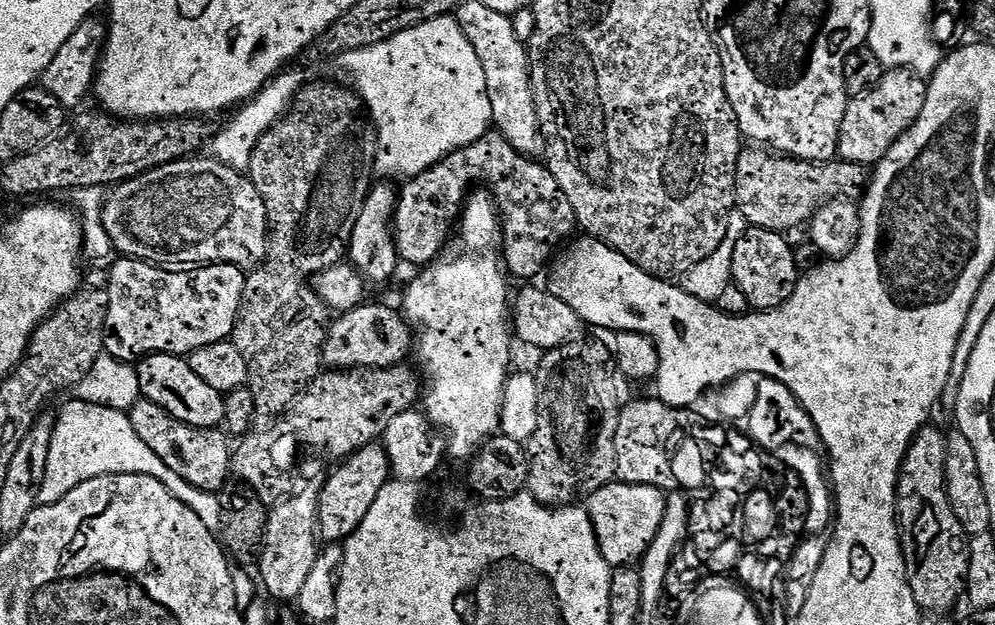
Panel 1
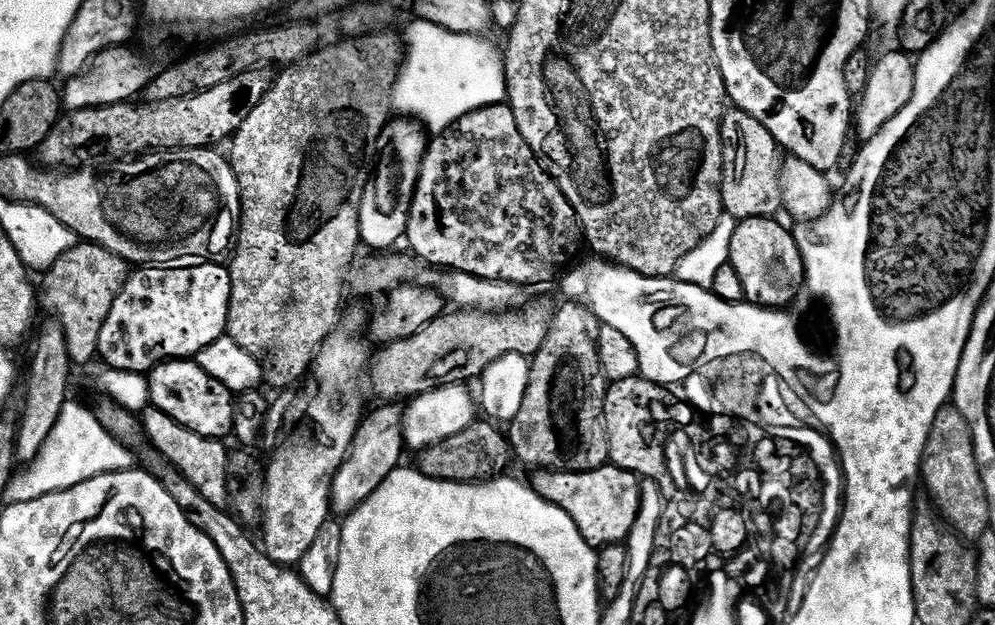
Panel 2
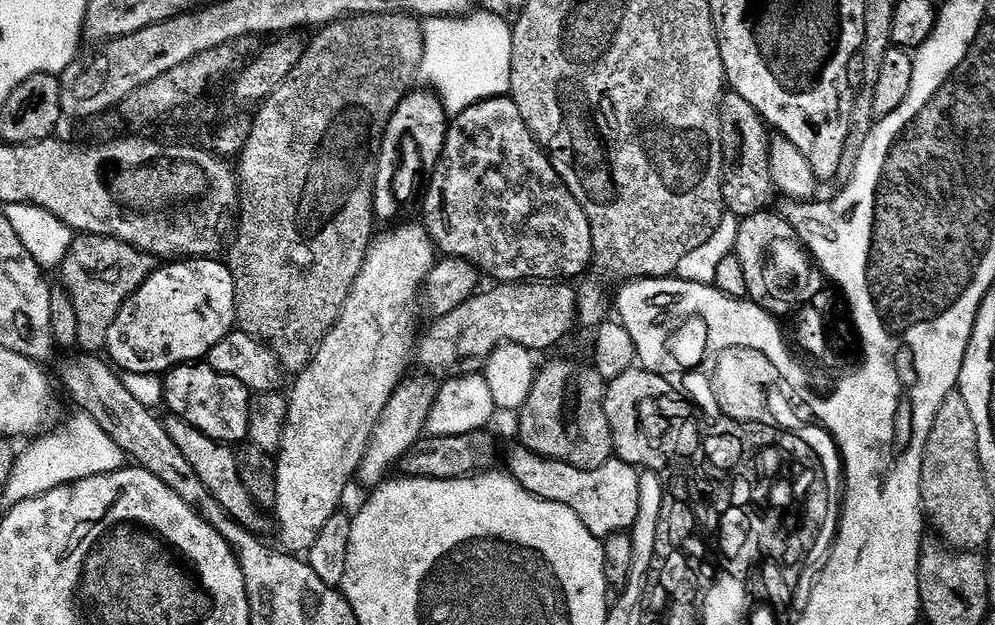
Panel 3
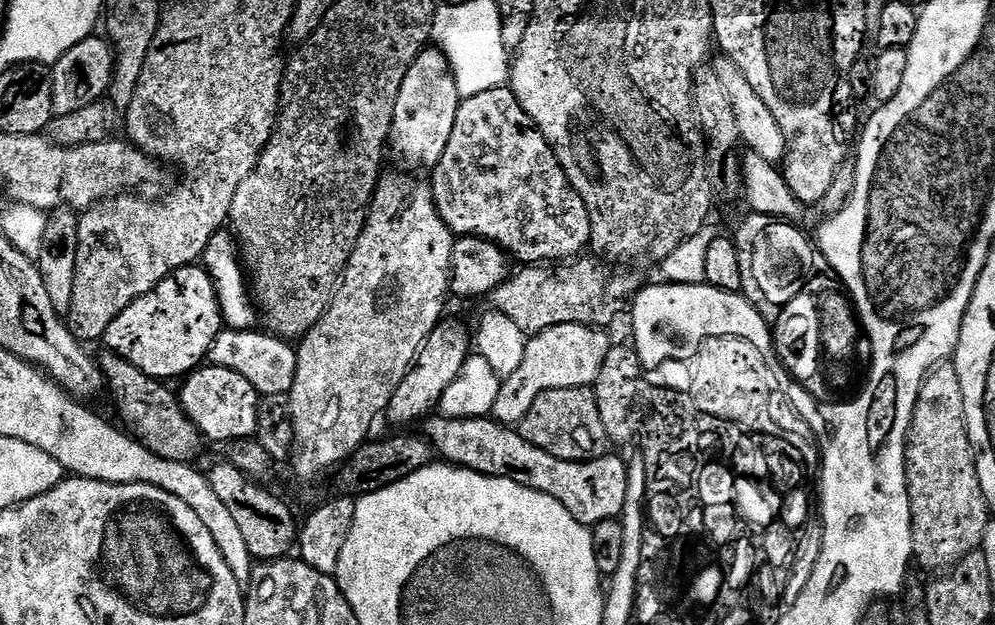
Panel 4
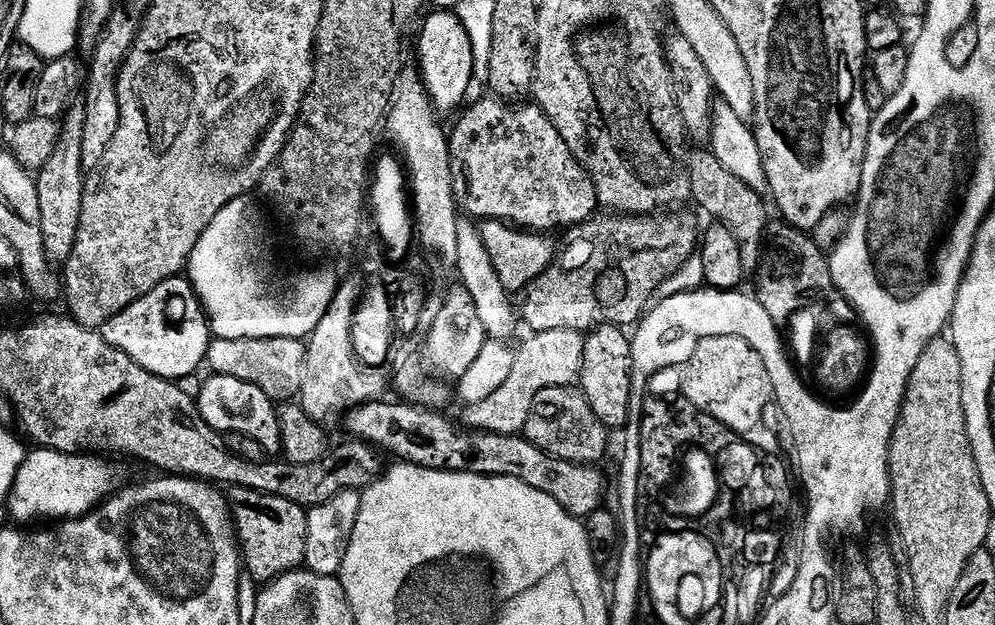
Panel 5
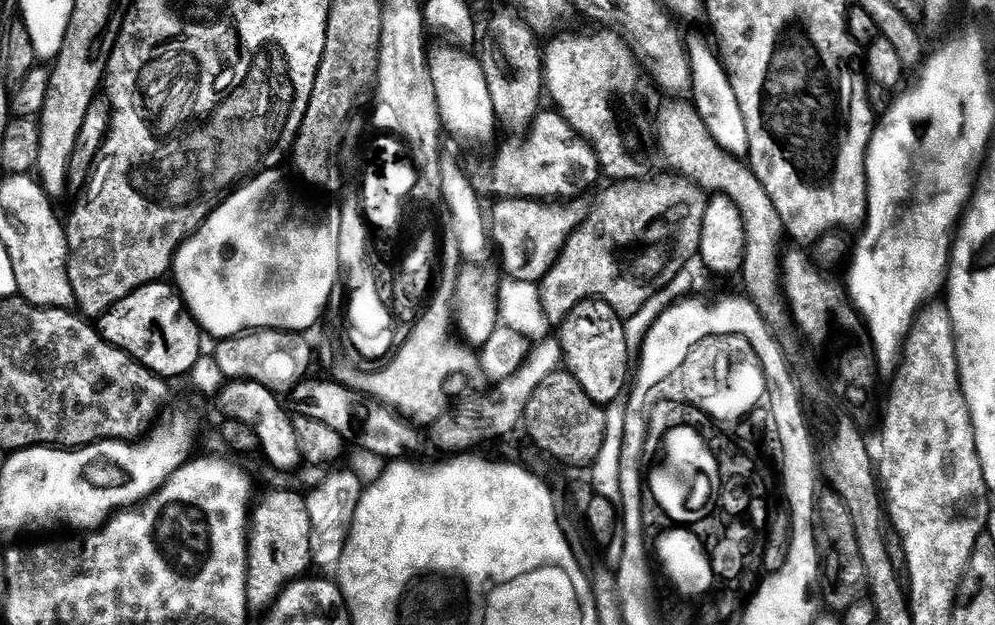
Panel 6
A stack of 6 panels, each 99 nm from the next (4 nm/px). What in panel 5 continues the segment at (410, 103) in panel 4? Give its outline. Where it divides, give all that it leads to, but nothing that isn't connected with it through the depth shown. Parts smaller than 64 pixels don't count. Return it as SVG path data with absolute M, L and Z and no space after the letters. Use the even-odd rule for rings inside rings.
M432 10L428 17L423 17L424 25L420 28L420 64L418 71L424 88L428 91L428 98L432 101L432 107L437 113L452 112L464 100L468 87L474 84L476 63L474 62L474 50L462 22L452 10Z

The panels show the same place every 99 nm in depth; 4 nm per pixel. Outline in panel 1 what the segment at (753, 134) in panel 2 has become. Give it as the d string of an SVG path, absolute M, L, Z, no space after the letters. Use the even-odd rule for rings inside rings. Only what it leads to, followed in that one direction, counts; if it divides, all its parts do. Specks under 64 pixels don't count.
M748 146L737 162L736 202L751 227L792 234L823 204L828 206L835 201L855 201L863 197L869 181L869 169L862 164L839 158L823 162L797 160L764 146Z

